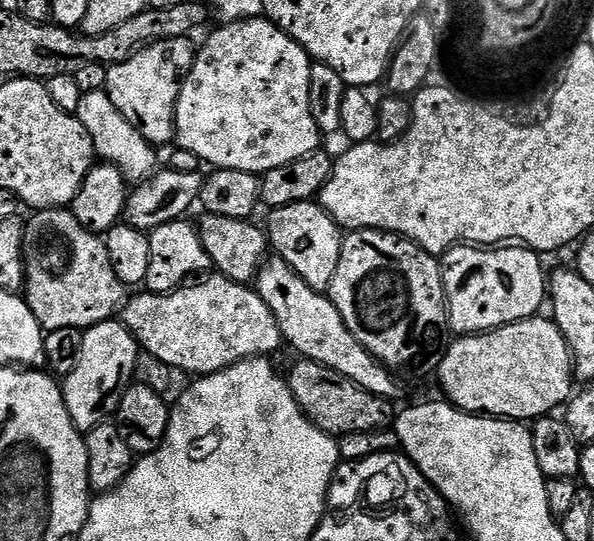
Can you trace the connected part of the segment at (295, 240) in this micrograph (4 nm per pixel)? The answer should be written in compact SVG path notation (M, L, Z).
M304 200L303 202L295 202L294 204L288 204L282 208L274 208L268 213L269 224L267 223L267 235L272 251L276 255L283 258L283 262L287 262L287 266L291 266L291 270L295 270L295 274L299 274L299 278L303 278L303 282L307 282L307 286L311 286L316 292L328 293L331 282L335 278L335 270L339 267L339 254L341 253L341 241L343 239L343 229L333 221L331 214L327 214L327 210L321 208L320 203L313 200Z

